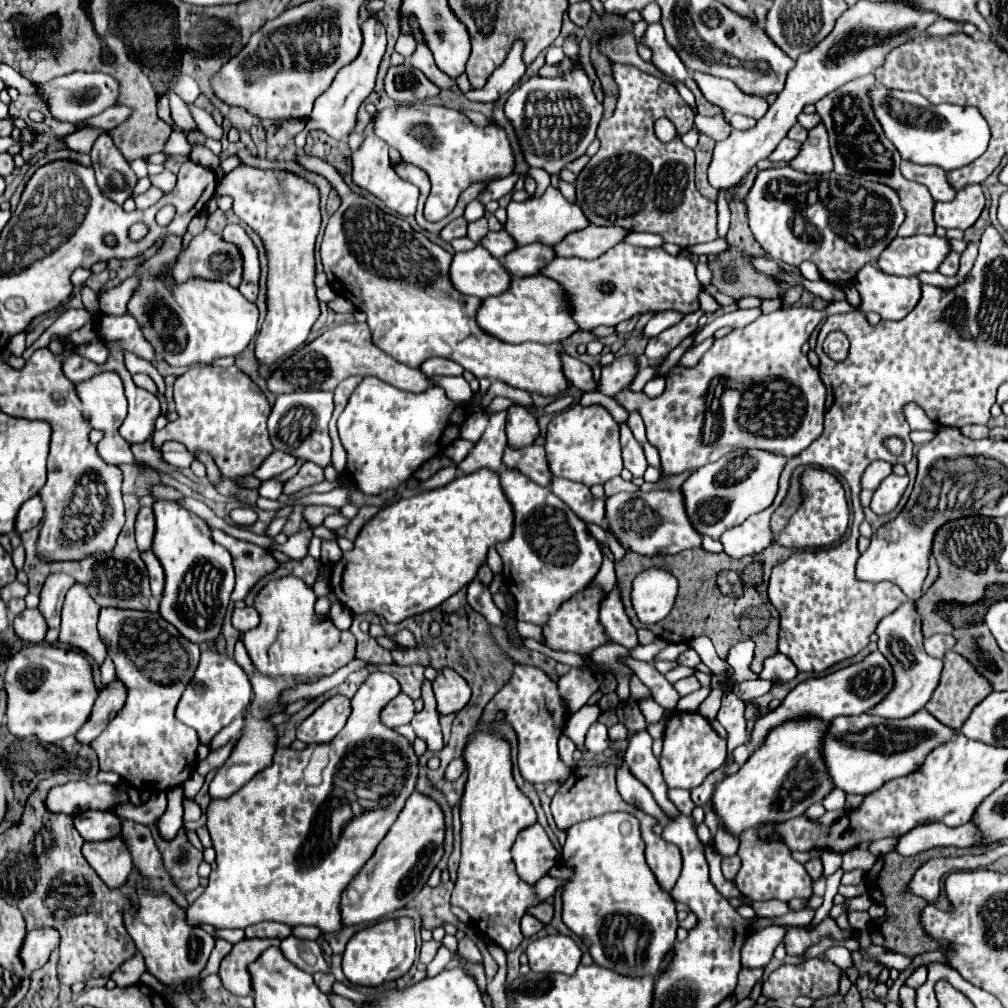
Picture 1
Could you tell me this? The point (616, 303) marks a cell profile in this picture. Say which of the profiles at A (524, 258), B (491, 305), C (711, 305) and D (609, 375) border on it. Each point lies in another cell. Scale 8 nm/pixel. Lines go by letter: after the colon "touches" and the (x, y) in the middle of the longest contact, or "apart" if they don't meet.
A: touches (548, 263)
B: touches (566, 297)
C: touches (699, 300)
D: apart

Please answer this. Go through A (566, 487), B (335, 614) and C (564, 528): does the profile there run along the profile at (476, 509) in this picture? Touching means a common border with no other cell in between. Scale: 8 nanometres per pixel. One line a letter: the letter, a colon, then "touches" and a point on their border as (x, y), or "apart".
A: apart
B: touches (345, 607)
C: touches (512, 508)

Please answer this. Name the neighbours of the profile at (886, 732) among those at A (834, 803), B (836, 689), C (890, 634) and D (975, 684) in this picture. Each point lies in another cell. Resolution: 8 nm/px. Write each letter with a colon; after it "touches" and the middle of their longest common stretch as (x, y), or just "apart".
A: touches (841, 789)
B: touches (849, 715)
C: touches (895, 718)
D: touches (939, 720)

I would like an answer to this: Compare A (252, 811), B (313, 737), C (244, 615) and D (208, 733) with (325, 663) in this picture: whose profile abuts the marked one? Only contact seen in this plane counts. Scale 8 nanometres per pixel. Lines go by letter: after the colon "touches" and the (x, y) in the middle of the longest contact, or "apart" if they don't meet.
A: touches (250, 779)
B: apart
C: touches (257, 624)
D: touches (252, 694)

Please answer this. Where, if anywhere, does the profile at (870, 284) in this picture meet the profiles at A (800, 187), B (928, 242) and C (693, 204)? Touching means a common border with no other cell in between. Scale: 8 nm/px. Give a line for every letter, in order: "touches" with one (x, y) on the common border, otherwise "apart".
A: touches (860, 269)
B: touches (893, 274)
C: apart

